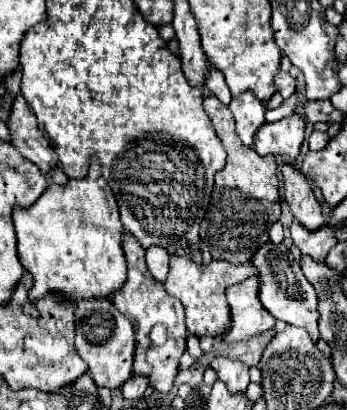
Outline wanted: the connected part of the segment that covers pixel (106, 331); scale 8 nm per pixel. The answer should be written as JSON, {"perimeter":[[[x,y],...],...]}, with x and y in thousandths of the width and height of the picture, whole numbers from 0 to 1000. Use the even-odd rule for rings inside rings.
{"perimeter":[[[311,724],[231,729],[219,749],[219,856],[248,880],[282,944],[334,949],[380,915],[392,817],[380,788],[329,749]]]}

